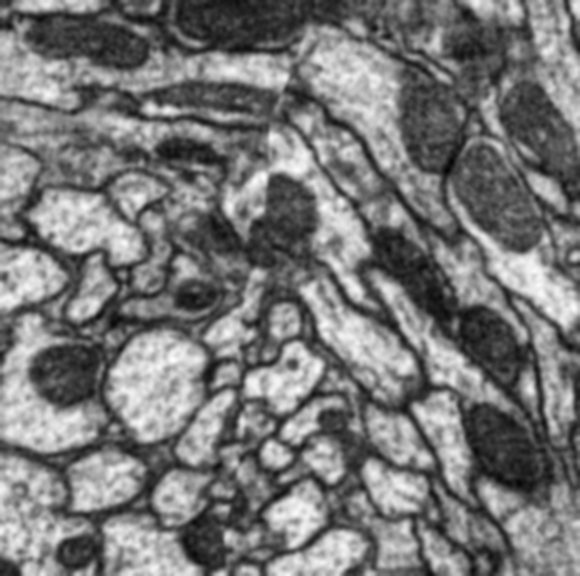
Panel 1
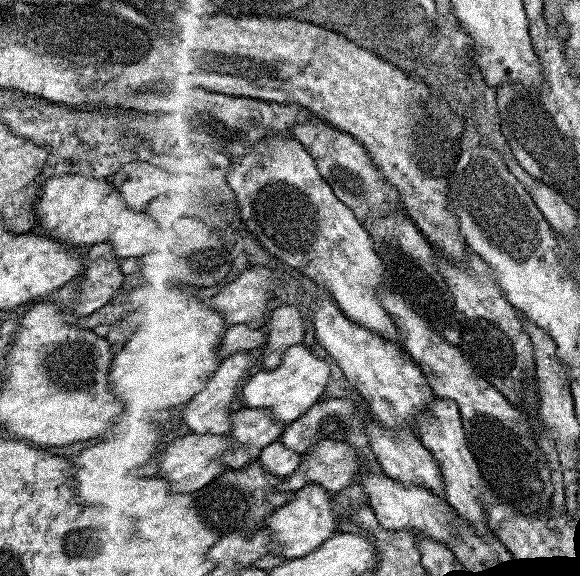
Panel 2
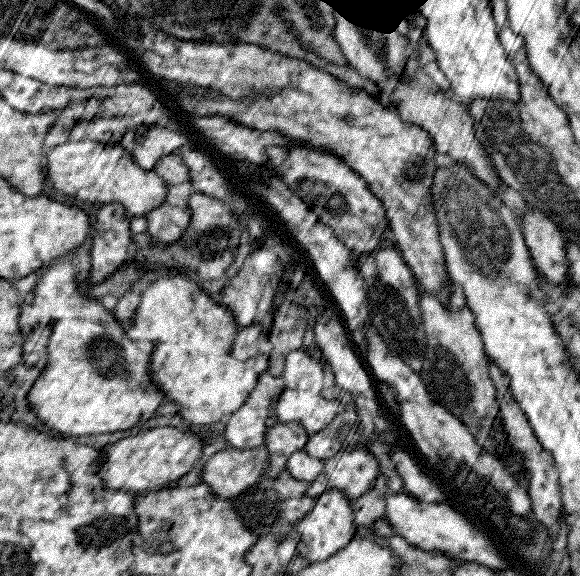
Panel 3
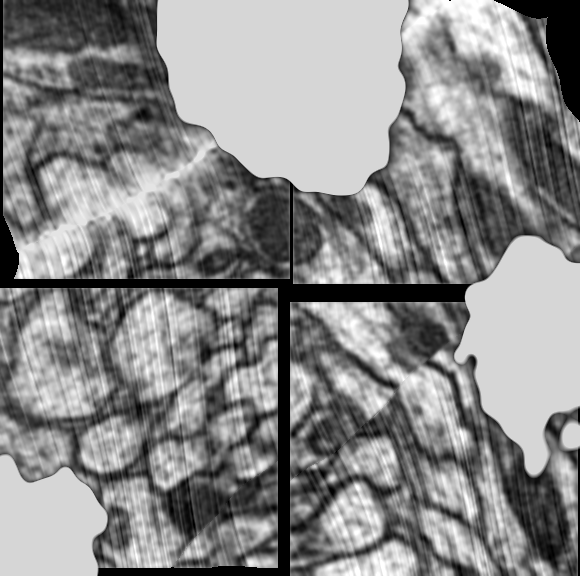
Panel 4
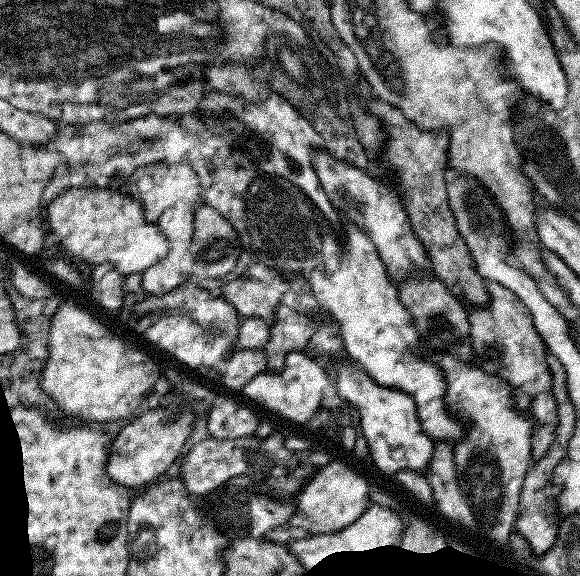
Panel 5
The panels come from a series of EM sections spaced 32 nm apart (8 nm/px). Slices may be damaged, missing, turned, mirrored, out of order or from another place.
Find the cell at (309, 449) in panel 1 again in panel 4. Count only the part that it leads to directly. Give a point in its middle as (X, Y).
(377, 461)

